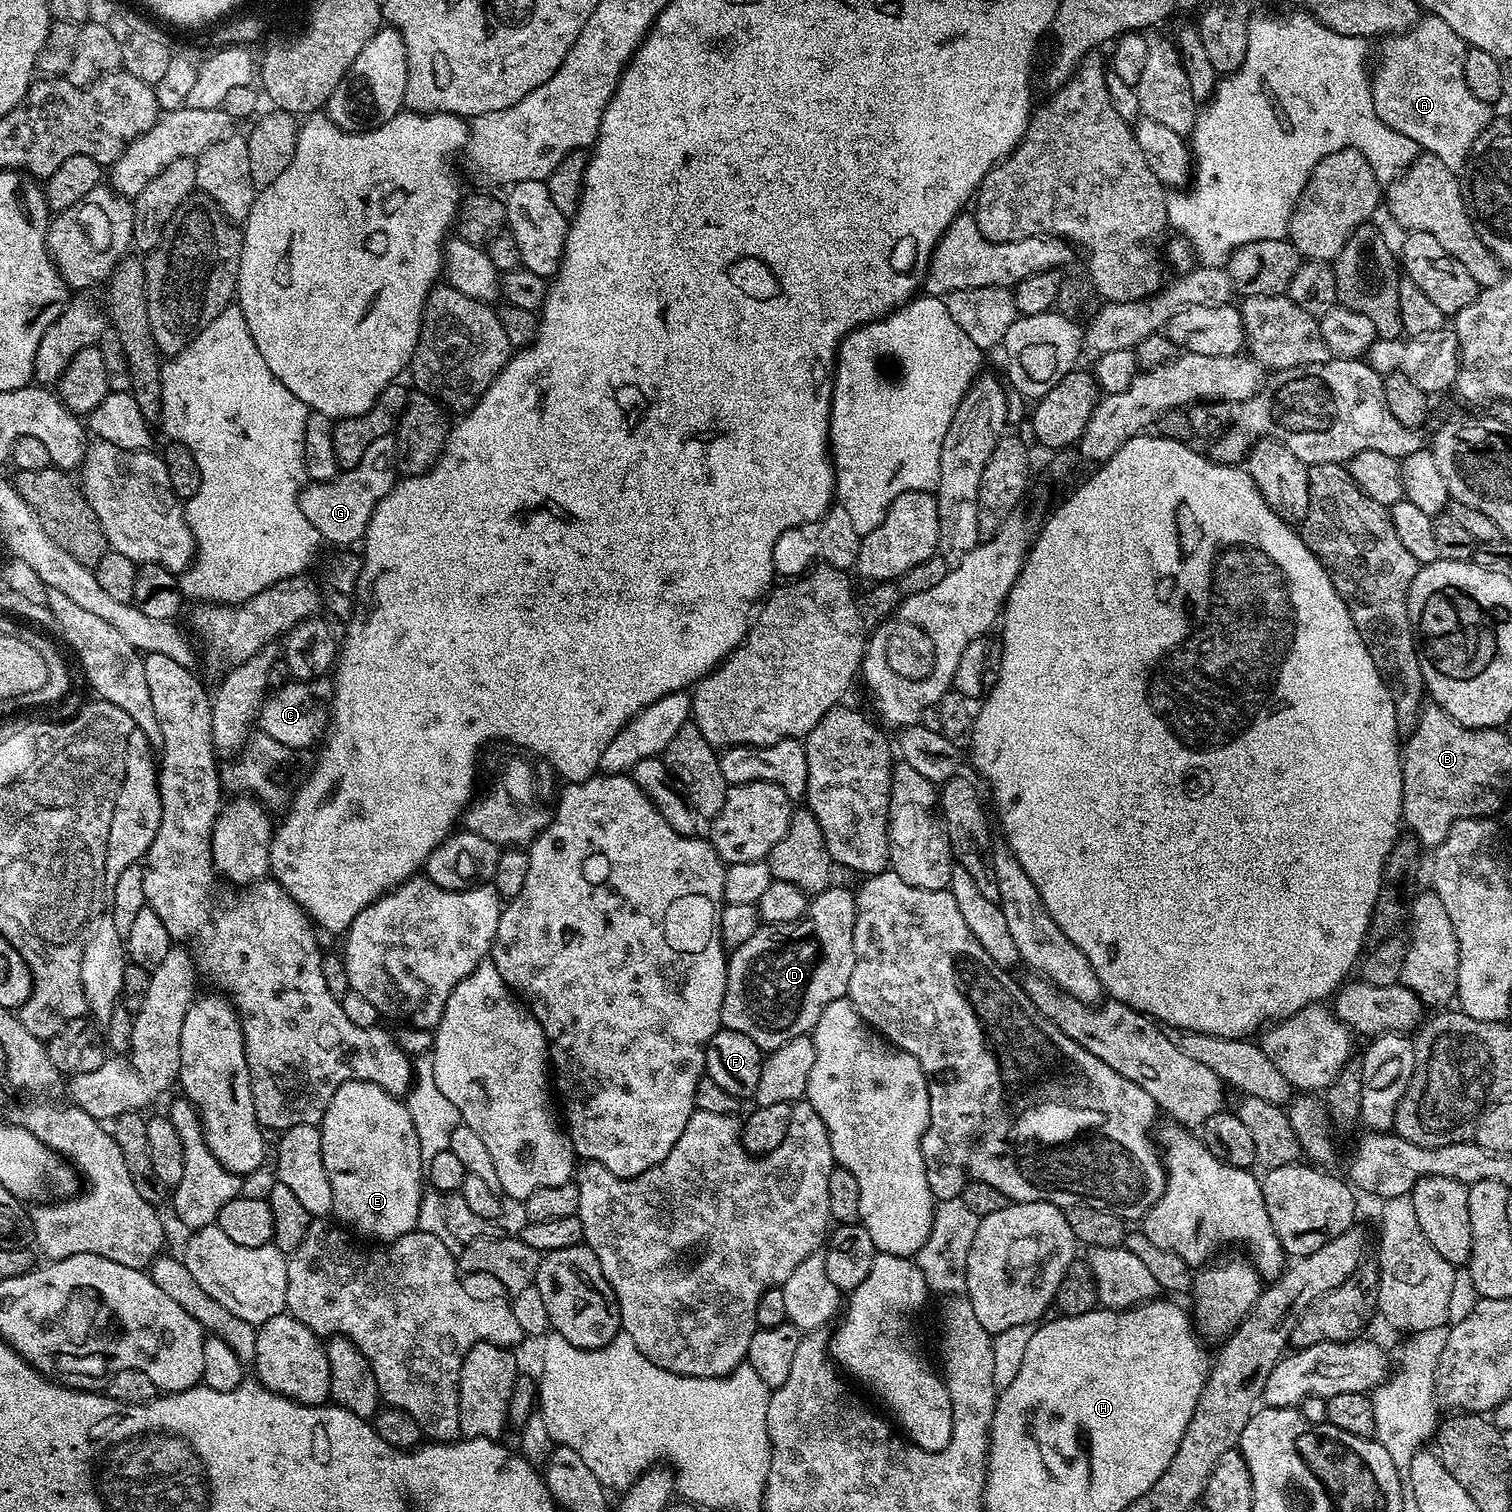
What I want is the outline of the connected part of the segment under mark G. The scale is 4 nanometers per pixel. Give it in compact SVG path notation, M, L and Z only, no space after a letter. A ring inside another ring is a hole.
M395 435L383 436L376 439L367 448L366 454L362 454L362 462L358 462L358 466L343 469L335 478L325 484L305 483L300 490L298 506L302 506L302 514L306 514L306 522L310 522L310 526L314 526L314 530L318 530L321 541L328 543L329 540L332 544L352 546L355 540L356 543L363 541L364 532L368 529L368 523L378 506L378 502L382 502L382 498L386 498L386 494L390 494L390 490L396 485L397 479L396 438Z

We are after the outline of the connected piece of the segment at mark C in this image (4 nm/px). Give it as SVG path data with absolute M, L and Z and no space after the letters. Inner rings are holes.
M328 678L312 683L289 682L265 695L258 713L259 731L295 750L319 745L330 724L330 708L325 701L332 695L332 685L333 681ZM320 700L324 700L324 704Z

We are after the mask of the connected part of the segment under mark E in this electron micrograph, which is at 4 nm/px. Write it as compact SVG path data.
M351 1080L334 1090L334 1098L330 1098L330 1106L326 1106L326 1114L318 1127L322 1138L322 1162L334 1194L332 1211L335 1219L341 1225L349 1224L354 1231L376 1240L372 1242L391 1242L402 1238L407 1232L417 1231L422 1197L420 1180L422 1184L426 1172L419 1156L417 1131L405 1101L399 1096L391 1096L382 1090L382 1086L369 1080Z

